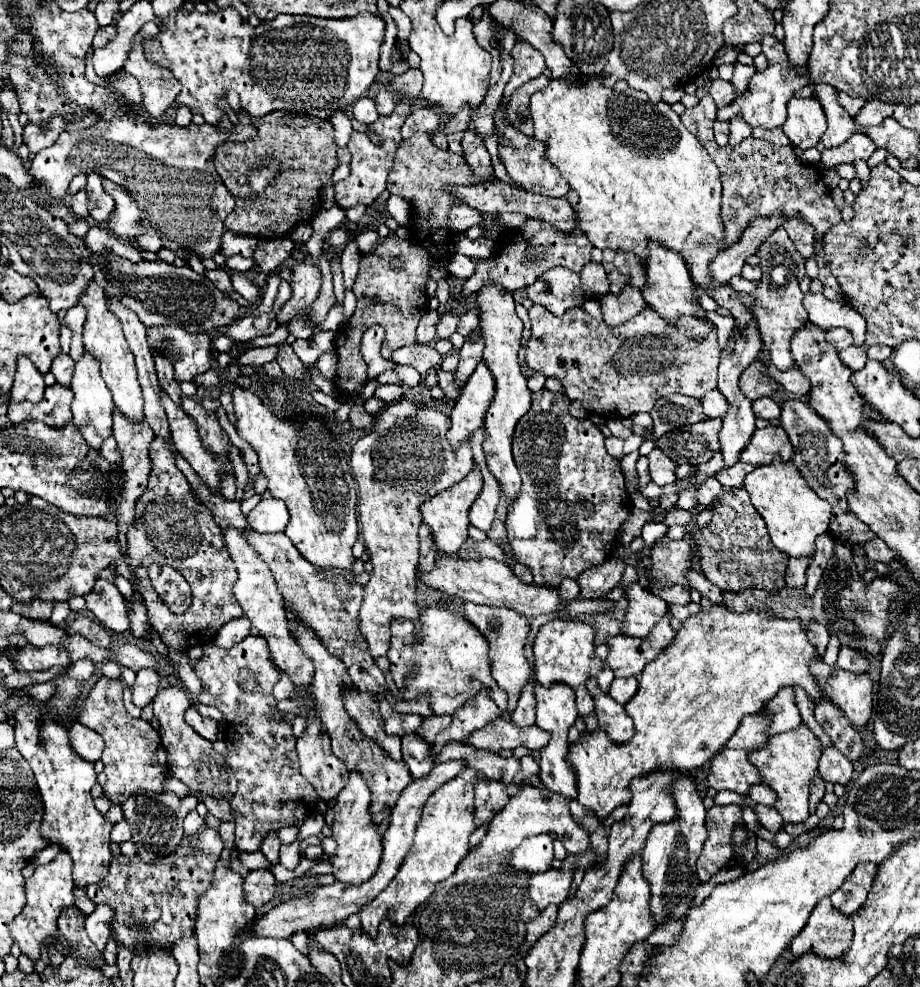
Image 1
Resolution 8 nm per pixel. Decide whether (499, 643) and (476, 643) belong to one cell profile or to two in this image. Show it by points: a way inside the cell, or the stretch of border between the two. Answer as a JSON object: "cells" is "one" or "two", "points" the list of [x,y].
{"cells":"two","points":[[462,614],[465,615],[465,617],[488,639],[492,676],[500,685],[500,688],[503,688],[508,693],[509,696],[508,711],[504,714]]}

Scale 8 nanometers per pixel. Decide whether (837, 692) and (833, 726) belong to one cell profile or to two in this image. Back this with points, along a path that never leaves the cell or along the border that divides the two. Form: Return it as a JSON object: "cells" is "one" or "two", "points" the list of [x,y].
{"cells":"two","points":[[823,695],[826,695],[836,704],[843,712],[843,715],[846,715],[846,718],[853,724],[853,727],[859,729]]}

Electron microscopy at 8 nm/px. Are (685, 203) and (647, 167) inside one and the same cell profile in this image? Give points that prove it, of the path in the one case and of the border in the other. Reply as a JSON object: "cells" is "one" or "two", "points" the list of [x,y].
{"cells":"one","points":[[664,184]]}

